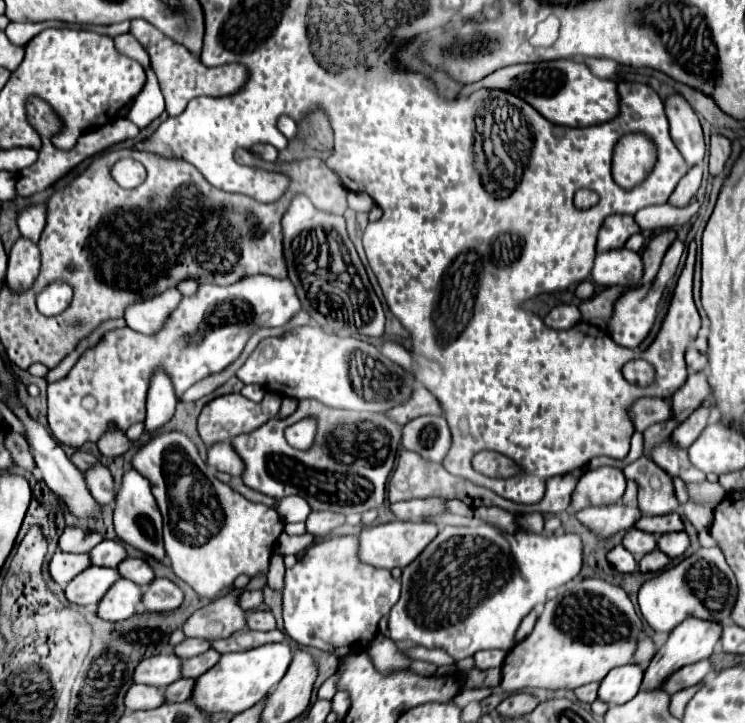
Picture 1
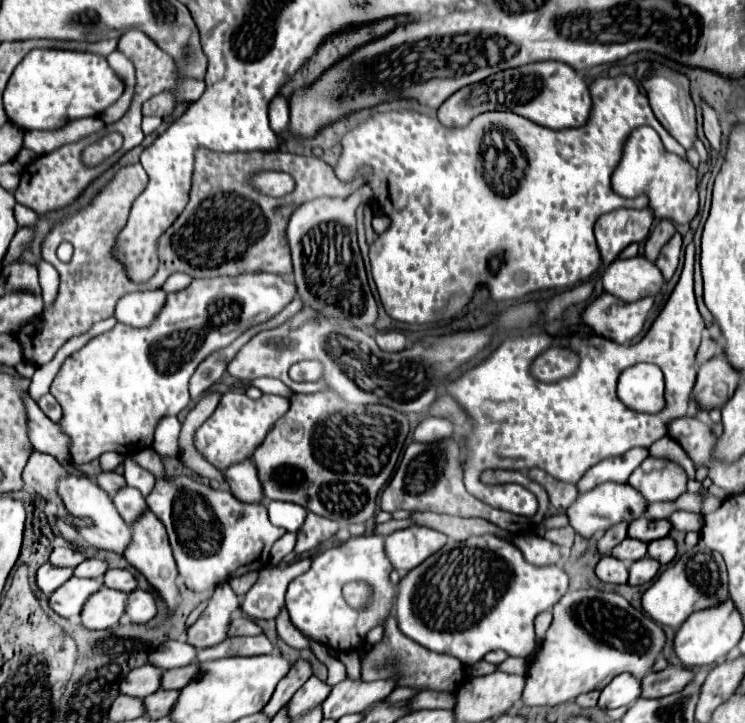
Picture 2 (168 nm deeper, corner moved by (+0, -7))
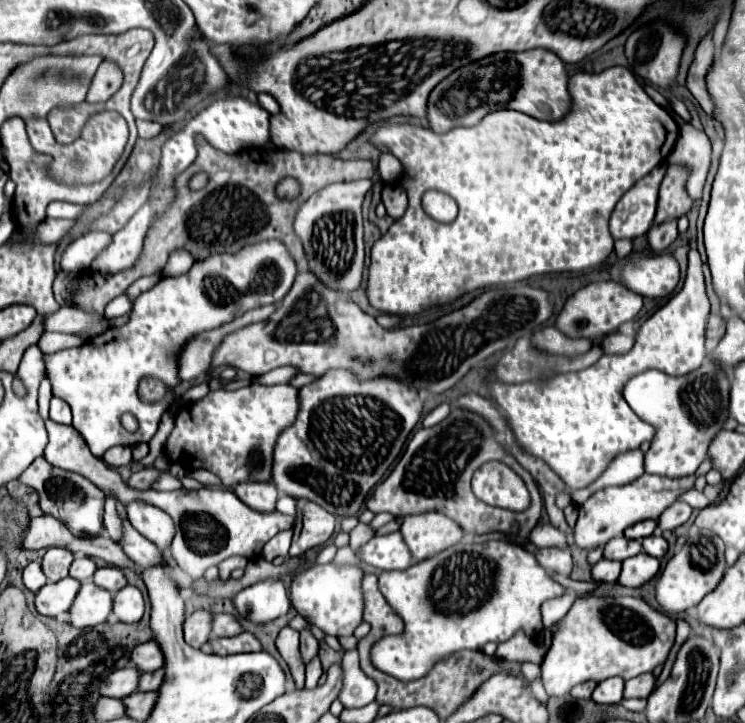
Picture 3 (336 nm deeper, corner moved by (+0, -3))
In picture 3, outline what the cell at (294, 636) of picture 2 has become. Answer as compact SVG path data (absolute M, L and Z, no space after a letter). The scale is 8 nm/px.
M283 628L275 640L275 646L281 654L281 658L287 662L291 674L293 674L293 680L295 680L295 686L297 688L303 688L303 680L305 680L305 666L303 666L303 660L299 656L299 632L293 630L293 628Z

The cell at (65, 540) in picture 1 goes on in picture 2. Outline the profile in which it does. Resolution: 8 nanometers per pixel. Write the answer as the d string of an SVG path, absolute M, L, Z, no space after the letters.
M57 546L51 552L51 564L55 564L55 566L71 566L71 568L75 568L83 560L85 560L85 556L75 546Z

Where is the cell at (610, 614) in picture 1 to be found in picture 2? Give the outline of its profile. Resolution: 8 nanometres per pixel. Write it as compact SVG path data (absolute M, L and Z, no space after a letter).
M595 588L567 592L553 606L553 622L551 622L539 650L529 660L521 702L525 706L557 706L561 702L577 698L583 692L601 690L617 674L623 674L623 672L643 678L651 670L655 656L661 652L663 644L665 644L665 634L663 634L661 626L655 624L645 612L635 610L623 596L619 596L615 592L601 592Z

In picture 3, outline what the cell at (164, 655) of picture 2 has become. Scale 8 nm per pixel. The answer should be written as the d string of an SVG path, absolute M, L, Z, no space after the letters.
M149 640L131 650L131 664L139 668L139 672L153 672L163 668L163 654L159 646L153 640Z

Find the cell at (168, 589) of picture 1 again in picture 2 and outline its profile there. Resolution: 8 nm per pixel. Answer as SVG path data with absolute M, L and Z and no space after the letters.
M133 590L129 594L129 602L127 602L127 610L125 610L131 618L131 622L137 622L137 624L145 624L149 622L155 614L157 614L157 604L155 604L155 598L151 592L147 590Z

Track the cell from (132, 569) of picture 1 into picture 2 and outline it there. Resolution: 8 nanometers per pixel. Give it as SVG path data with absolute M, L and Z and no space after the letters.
M107 570L103 576L103 582L107 588L115 588L121 592L133 592L137 588L137 580L127 570Z

